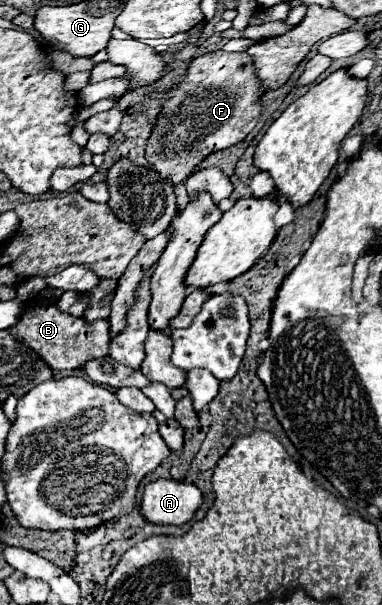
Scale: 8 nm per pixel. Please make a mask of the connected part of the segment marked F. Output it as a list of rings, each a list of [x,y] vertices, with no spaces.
[[[216,50],[196,56],[188,64],[184,74],[174,82],[174,86],[162,98],[162,110],[148,138],[144,158],[148,160],[152,170],[156,170],[164,180],[170,180],[172,184],[184,182],[188,176],[194,174],[196,166],[202,160],[206,160],[206,156],[242,142],[252,132],[262,110],[260,98],[262,98],[262,84],[254,74],[252,56],[248,52]]]

